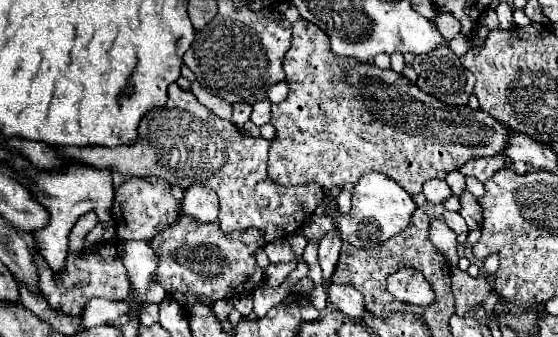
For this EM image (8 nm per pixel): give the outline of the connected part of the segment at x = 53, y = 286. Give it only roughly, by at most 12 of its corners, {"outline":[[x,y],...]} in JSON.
{"outline":[[115,245],[69,252],[52,276],[34,254],[40,292],[64,314],[92,298],[128,300],[132,284]]}

